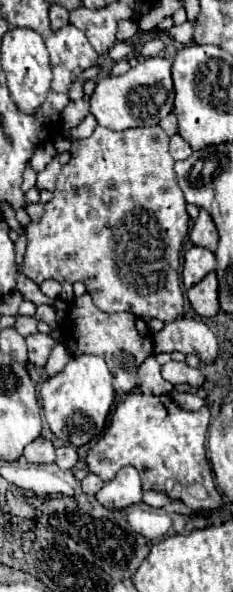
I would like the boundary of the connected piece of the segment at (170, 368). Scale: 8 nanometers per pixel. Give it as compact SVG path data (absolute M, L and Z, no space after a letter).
M174 360L162 366L162 378L170 384L188 384L196 388L206 384L206 376L202 374L200 368L190 368L186 362L174 362Z

